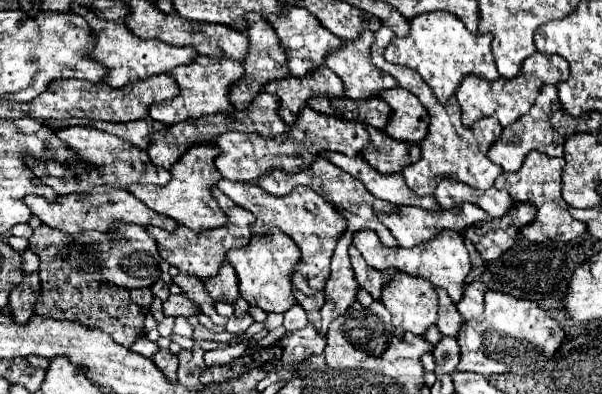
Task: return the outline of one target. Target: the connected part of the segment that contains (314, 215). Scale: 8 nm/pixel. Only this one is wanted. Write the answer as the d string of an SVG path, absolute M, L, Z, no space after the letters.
M222 179L218 183L218 189L230 197L236 205L252 211L256 215L256 223L252 225L252 235L266 235L272 229L278 229L286 233L302 251L302 261L298 265L298 271L292 277L292 283L296 289L300 289L306 295L314 295L316 291L324 291L326 281L330 277L330 259L334 255L336 243L346 233L348 221L338 215L334 205L330 205L326 199L322 199L318 193L314 193L310 187L300 187L298 191L292 191L286 197L274 197L260 189L258 185L246 183L238 185L234 181Z

